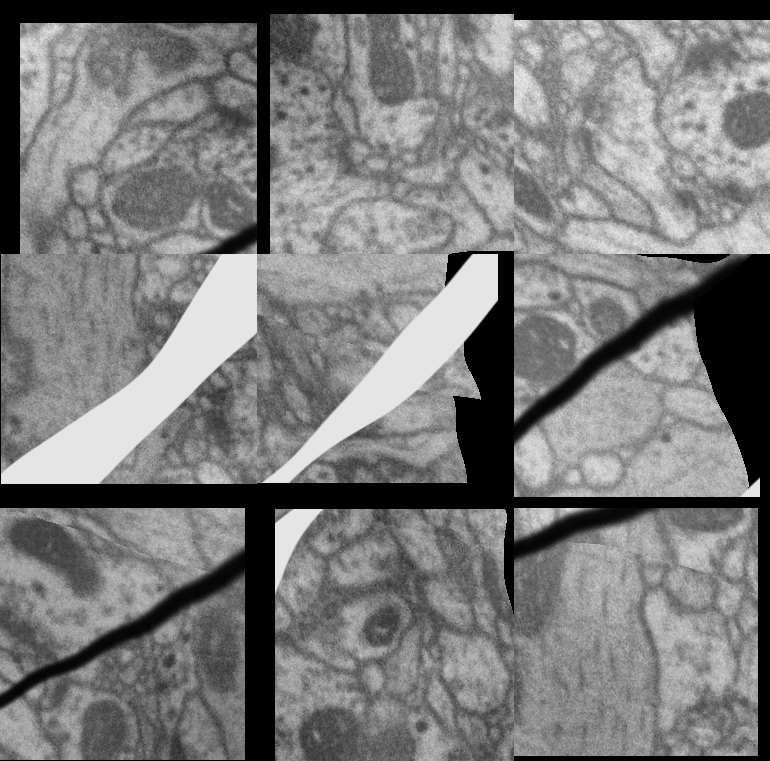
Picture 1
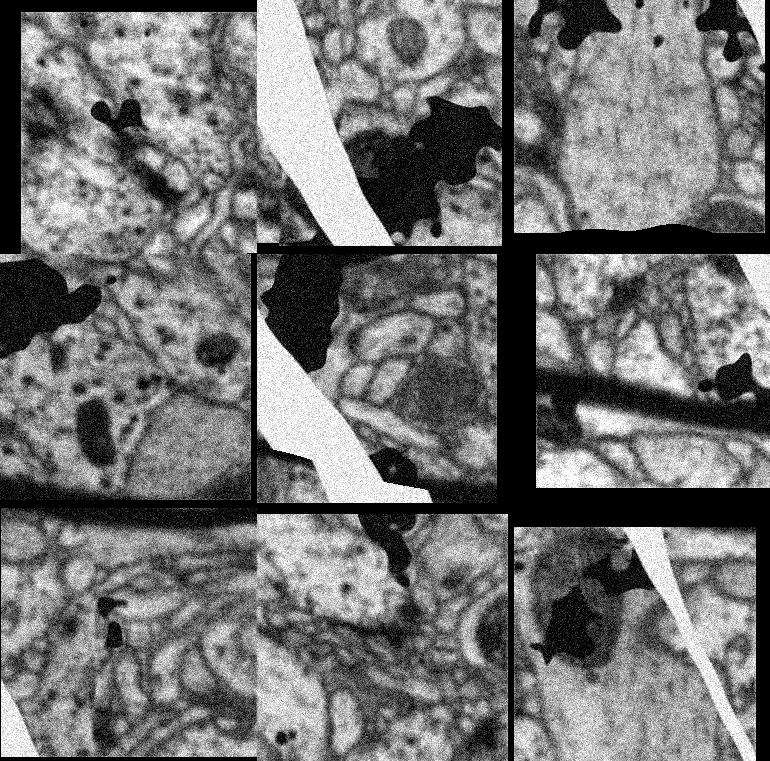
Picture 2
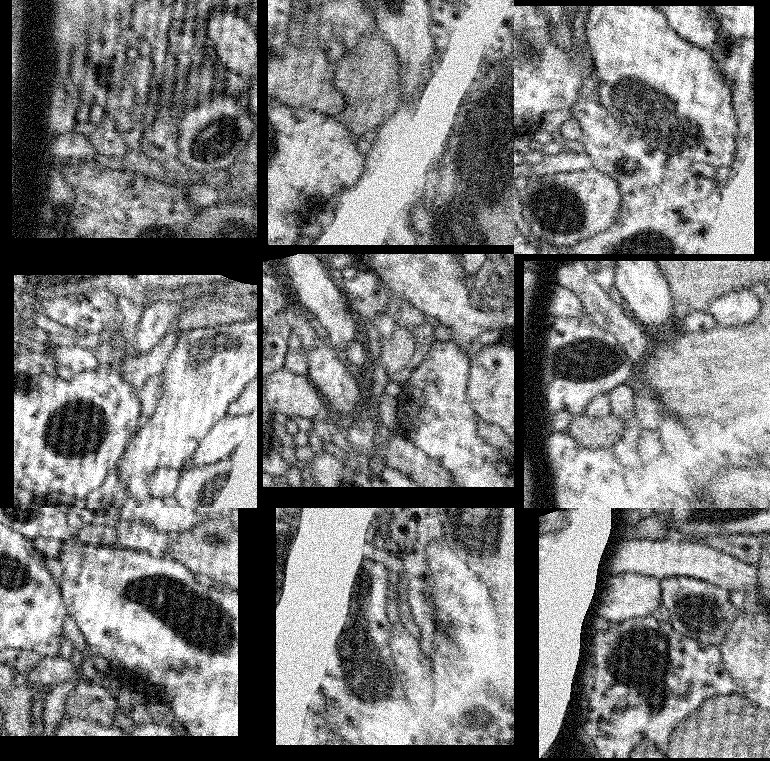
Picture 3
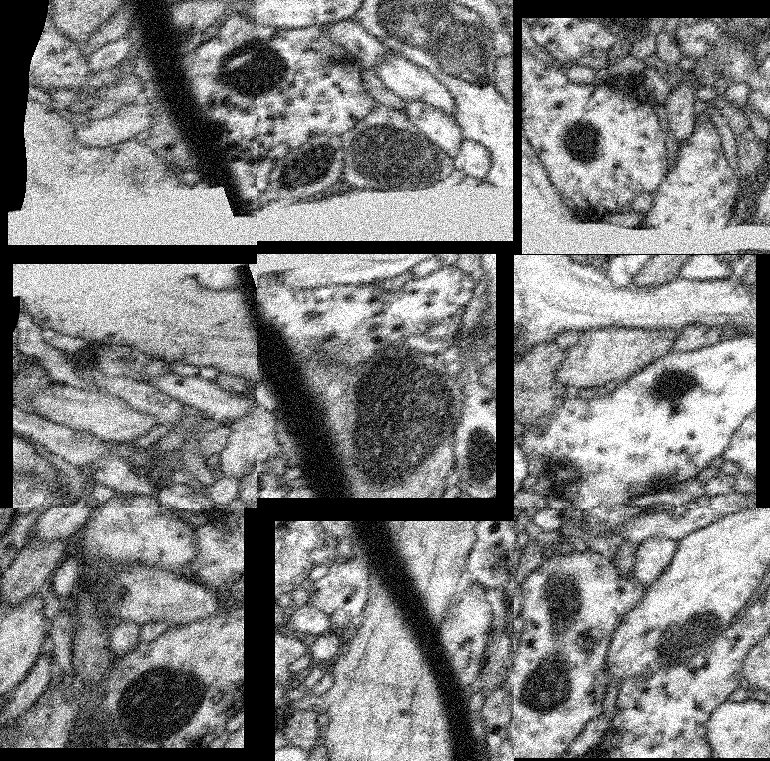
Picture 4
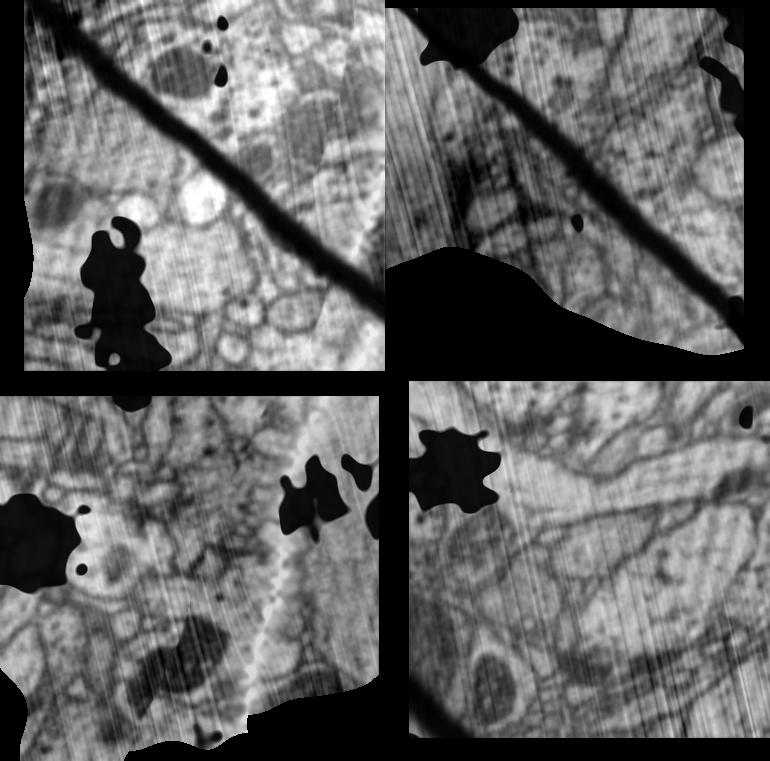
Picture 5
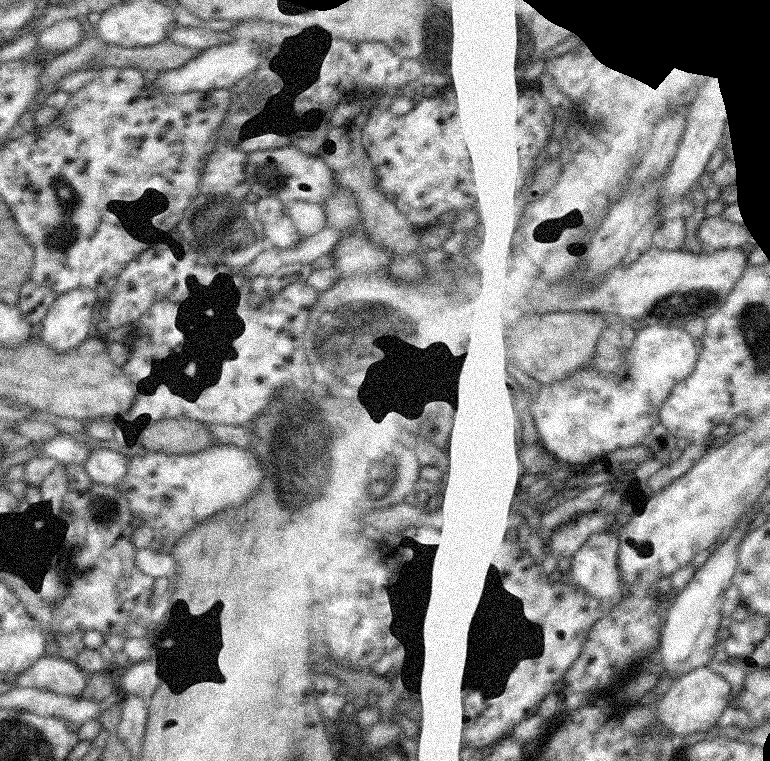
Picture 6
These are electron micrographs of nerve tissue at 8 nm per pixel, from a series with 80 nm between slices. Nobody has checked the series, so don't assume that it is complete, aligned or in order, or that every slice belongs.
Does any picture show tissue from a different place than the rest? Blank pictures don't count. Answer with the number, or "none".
none

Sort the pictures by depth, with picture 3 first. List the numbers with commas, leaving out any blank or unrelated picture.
3, 1, 4, 5, 2, 6

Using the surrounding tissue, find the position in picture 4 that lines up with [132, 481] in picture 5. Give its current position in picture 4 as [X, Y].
[200, 502]

